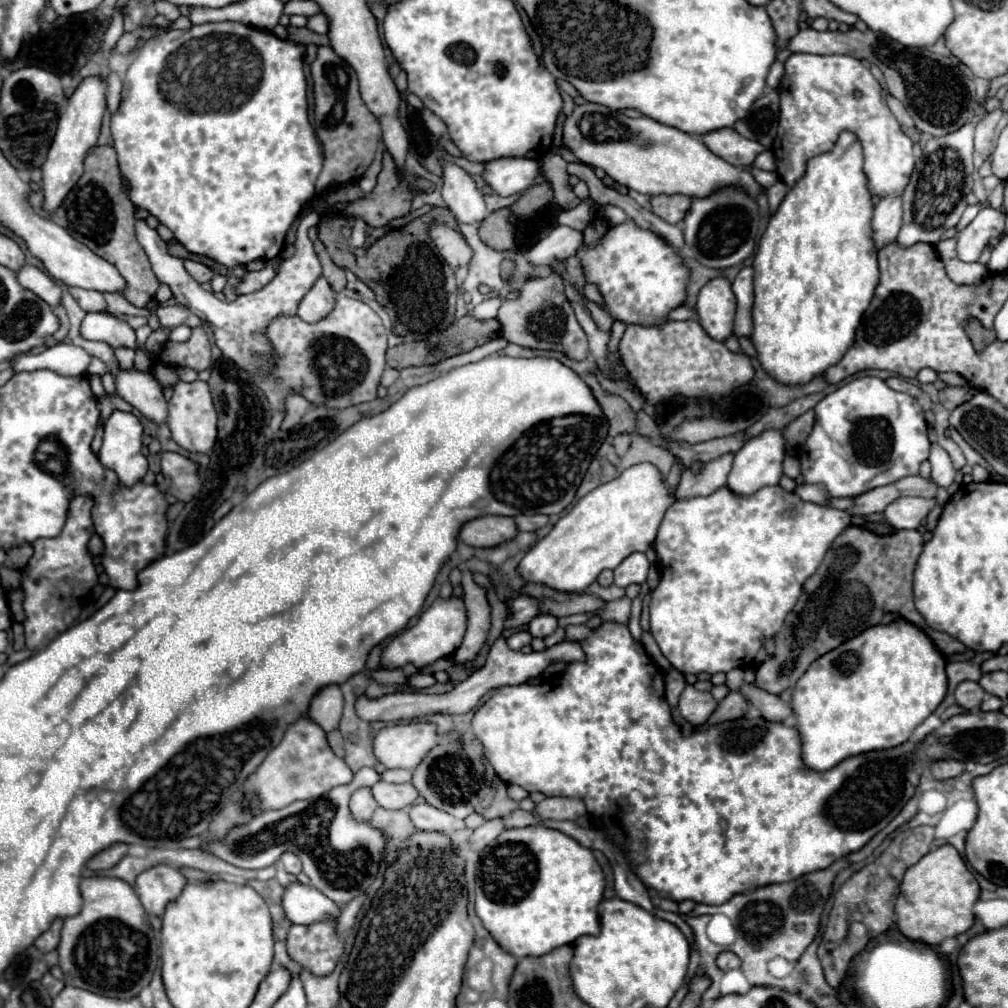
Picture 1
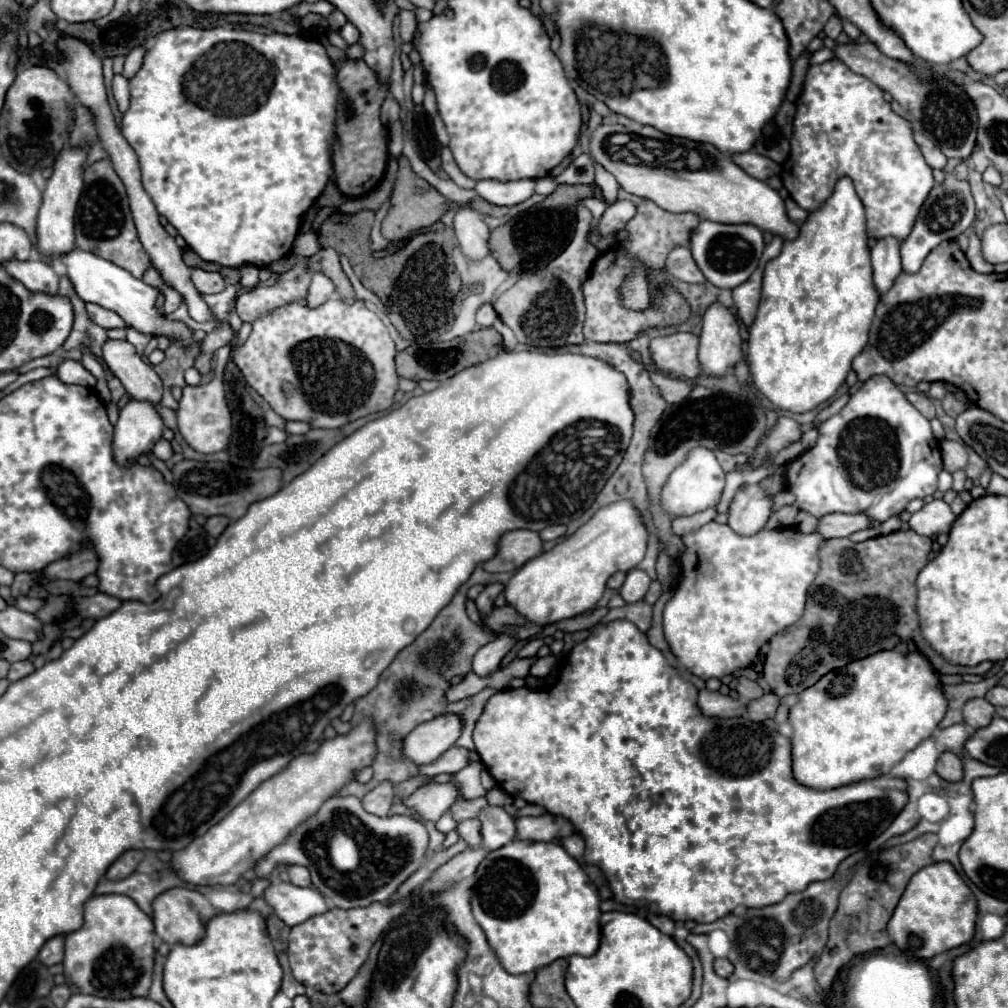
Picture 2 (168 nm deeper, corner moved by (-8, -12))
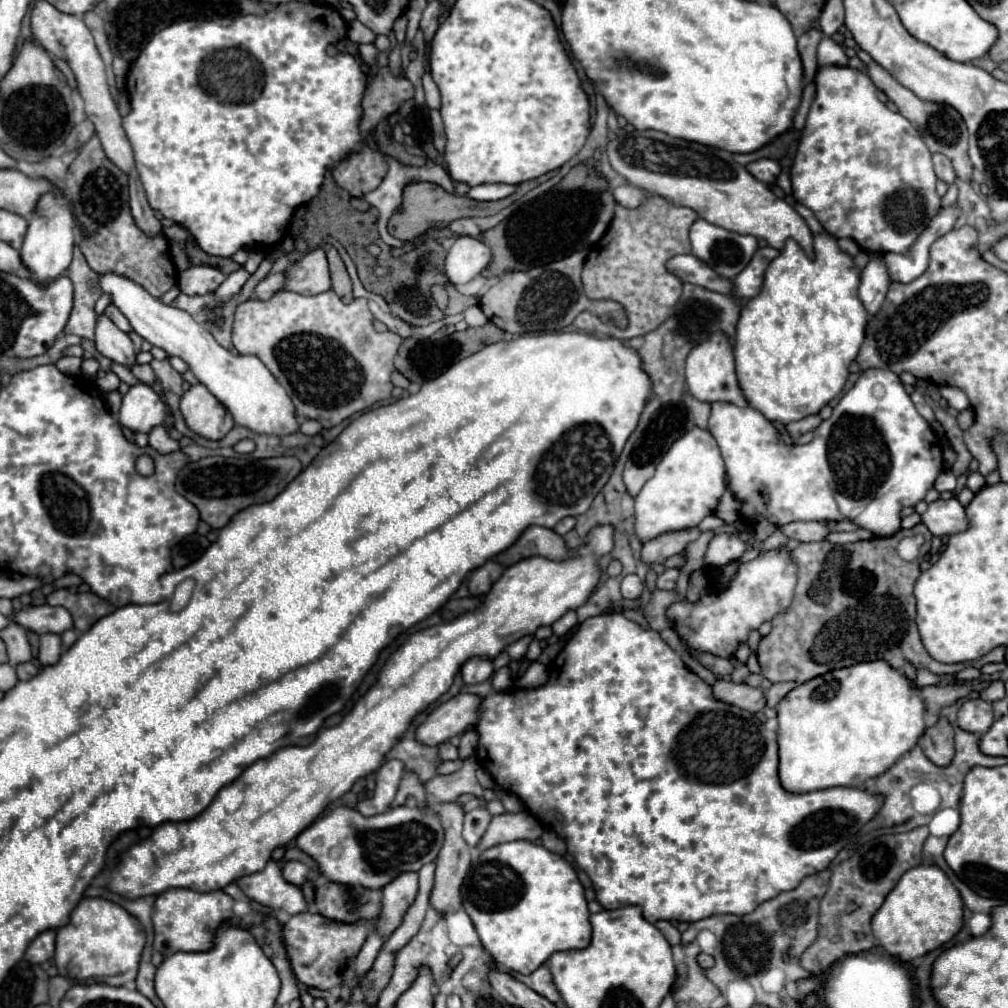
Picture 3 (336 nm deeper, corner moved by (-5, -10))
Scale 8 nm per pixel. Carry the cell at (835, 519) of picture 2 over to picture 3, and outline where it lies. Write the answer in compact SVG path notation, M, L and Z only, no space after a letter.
M792 522L782 526L786 538L794 538L798 542L818 542L828 534L828 524L824 522Z

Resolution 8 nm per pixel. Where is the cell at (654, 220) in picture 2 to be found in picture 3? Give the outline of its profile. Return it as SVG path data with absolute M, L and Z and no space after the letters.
M652 196L646 204L634 210L616 204L614 218L606 234L598 240L598 244L586 258L582 270L582 284L590 300L614 300L622 304L628 326L618 328L612 320L602 322L592 312L580 312L572 324L578 330L614 336L620 340L630 340L634 336L656 330L672 314L674 304L678 302L682 292L680 278L666 270L666 262L672 256L690 252L688 232L696 218L698 214L692 208L674 206L660 196Z

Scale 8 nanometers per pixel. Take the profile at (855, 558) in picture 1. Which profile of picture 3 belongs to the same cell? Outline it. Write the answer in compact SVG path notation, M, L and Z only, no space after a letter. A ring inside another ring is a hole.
M924 524L912 530L900 530L890 538L872 538L854 544L830 544L830 542L810 542L798 544L790 554L792 562L798 566L798 582L792 598L792 606L786 612L772 618L772 630L768 636L760 638L758 662L762 676L770 682L794 680L798 684L822 676L830 670L848 668L860 662L886 660L892 668L900 670L910 662L916 670L918 666L930 670L932 674L956 674L968 666L982 668L988 662L1002 662L1006 648L984 654L972 662L942 664L936 662L922 644L916 628L916 598L914 582L920 576L922 556L914 562L904 562L896 546L904 536L924 534L926 544L922 546L922 556L930 550L932 534ZM890 560L904 562L904 570L890 566Z

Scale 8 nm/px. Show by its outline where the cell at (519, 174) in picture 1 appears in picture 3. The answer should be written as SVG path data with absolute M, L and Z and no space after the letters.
M480 184L468 190L468 198L472 200L500 200L510 196L516 190L516 186L510 184Z

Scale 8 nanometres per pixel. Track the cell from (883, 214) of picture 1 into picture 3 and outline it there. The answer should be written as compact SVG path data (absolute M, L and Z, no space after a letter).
M872 254L870 264L862 270L862 282L860 282L860 290L858 290L858 296L870 316L876 314L876 310L880 310L880 306L886 298L888 286L890 286L890 276L886 272L884 260L882 260L882 256Z

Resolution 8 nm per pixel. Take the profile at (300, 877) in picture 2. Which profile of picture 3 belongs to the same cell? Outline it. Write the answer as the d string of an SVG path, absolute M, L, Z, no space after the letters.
M290 860L282 866L282 874L286 878L286 882L290 884L296 884L296 886L302 886L306 880L308 880L308 874L310 874L310 866L306 866L304 862L296 862L296 860Z

